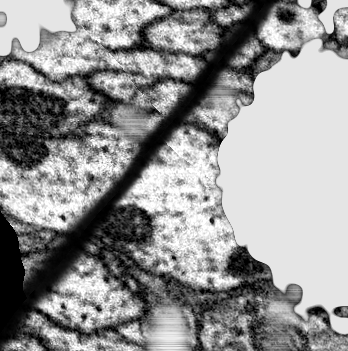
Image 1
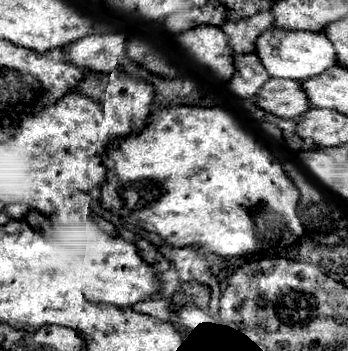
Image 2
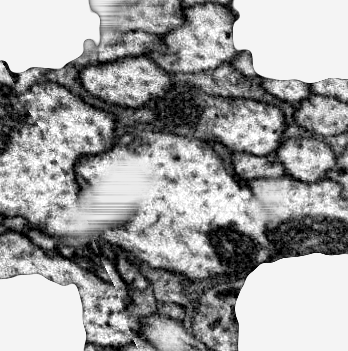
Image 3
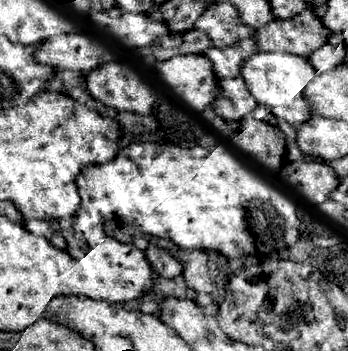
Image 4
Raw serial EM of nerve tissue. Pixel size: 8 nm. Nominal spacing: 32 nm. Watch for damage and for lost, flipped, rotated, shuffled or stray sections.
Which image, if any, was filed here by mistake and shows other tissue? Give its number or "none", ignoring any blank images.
none

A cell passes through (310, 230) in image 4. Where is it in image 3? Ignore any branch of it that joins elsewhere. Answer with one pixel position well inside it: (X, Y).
(308, 221)

